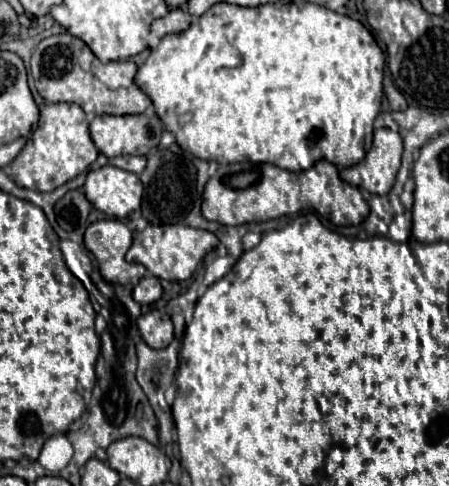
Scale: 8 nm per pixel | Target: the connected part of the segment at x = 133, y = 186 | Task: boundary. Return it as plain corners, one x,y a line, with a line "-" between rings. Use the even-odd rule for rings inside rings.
113,165
89,171
83,191
95,209
117,219
137,211
143,197
143,185
139,177

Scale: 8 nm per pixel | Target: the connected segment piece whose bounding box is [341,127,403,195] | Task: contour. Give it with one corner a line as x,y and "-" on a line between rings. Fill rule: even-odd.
383,127
375,131
373,147
365,159
353,167
341,169
341,179
375,195
385,195
395,183
401,165
403,141
399,133

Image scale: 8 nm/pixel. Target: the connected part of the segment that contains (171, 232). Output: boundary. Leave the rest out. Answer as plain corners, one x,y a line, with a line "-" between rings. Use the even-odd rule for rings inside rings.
147,225
141,233
135,233
133,245
127,251
127,261
145,265
159,279
185,281
195,273
201,259
217,245
219,239
203,229
195,229
189,225

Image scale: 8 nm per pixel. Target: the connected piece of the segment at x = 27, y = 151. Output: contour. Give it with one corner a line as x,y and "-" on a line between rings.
55,103
41,109
41,119
27,145
11,163
13,181
19,187
33,191
53,191
63,183
75,179
97,159
97,147
89,135
89,121
75,103

